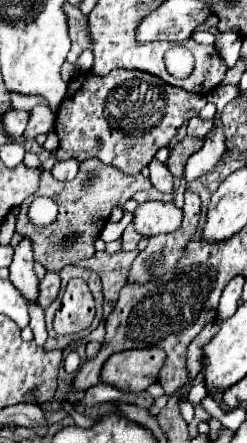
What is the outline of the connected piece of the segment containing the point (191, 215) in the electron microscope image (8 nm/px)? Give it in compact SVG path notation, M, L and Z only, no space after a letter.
M185 190L185 212L179 230L149 238L147 248L139 252L131 266L129 282L145 284L151 278L159 276L161 272L171 270L177 264L177 258L183 256L185 244L195 234L197 222L199 222L199 196L191 190Z

